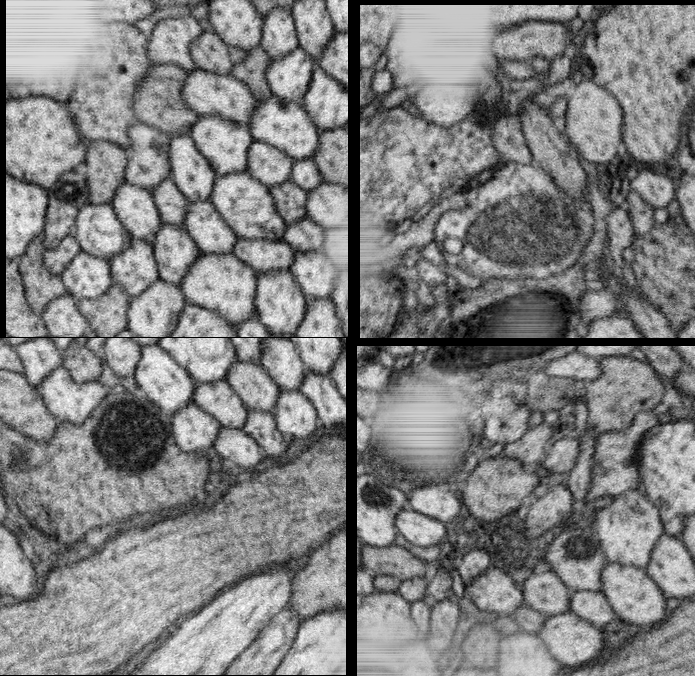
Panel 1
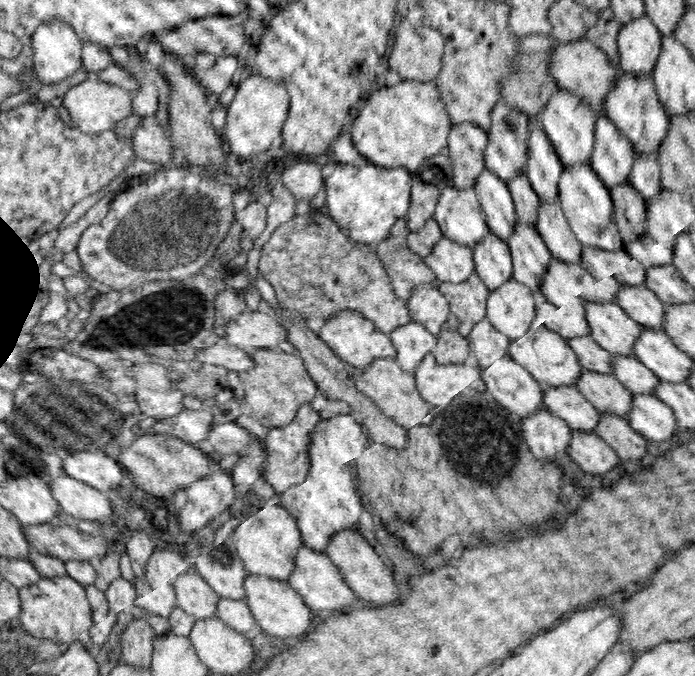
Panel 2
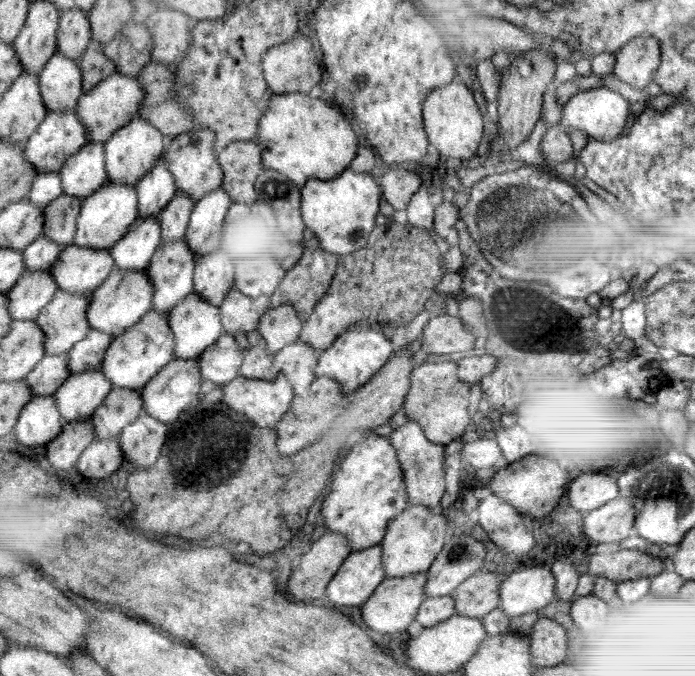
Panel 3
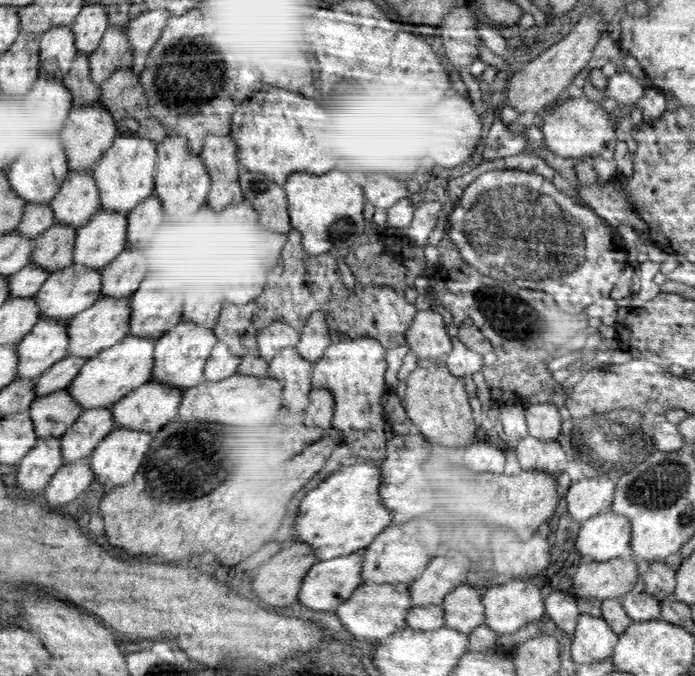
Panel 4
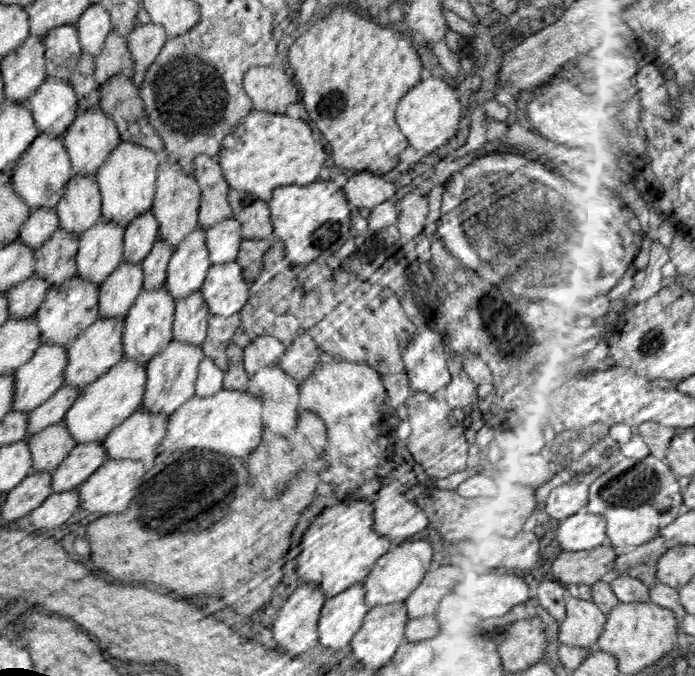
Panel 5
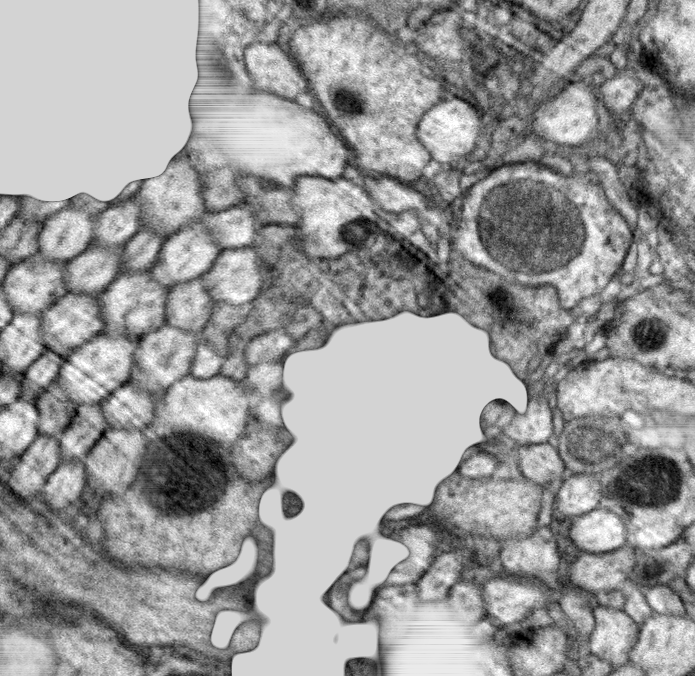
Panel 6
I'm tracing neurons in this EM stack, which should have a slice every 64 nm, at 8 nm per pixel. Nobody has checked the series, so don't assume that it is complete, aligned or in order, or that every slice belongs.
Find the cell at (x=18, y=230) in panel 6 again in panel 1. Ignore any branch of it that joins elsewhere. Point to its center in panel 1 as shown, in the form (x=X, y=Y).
(x=290, y=202)

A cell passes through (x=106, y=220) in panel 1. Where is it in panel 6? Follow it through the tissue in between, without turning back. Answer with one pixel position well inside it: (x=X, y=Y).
(x=235, y=229)

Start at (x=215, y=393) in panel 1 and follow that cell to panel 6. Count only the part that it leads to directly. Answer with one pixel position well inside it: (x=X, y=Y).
(x=75, y=443)

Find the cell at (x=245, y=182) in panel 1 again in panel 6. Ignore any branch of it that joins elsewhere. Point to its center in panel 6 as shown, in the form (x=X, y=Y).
(x=64, y=236)

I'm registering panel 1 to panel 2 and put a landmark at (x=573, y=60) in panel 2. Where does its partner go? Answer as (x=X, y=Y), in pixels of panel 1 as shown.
(x=225, y=98)

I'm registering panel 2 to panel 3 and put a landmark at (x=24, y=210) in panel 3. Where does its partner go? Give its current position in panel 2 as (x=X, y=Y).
(x=669, y=210)

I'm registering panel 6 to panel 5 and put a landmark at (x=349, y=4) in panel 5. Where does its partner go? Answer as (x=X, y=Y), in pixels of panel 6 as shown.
(x=365, y=9)

